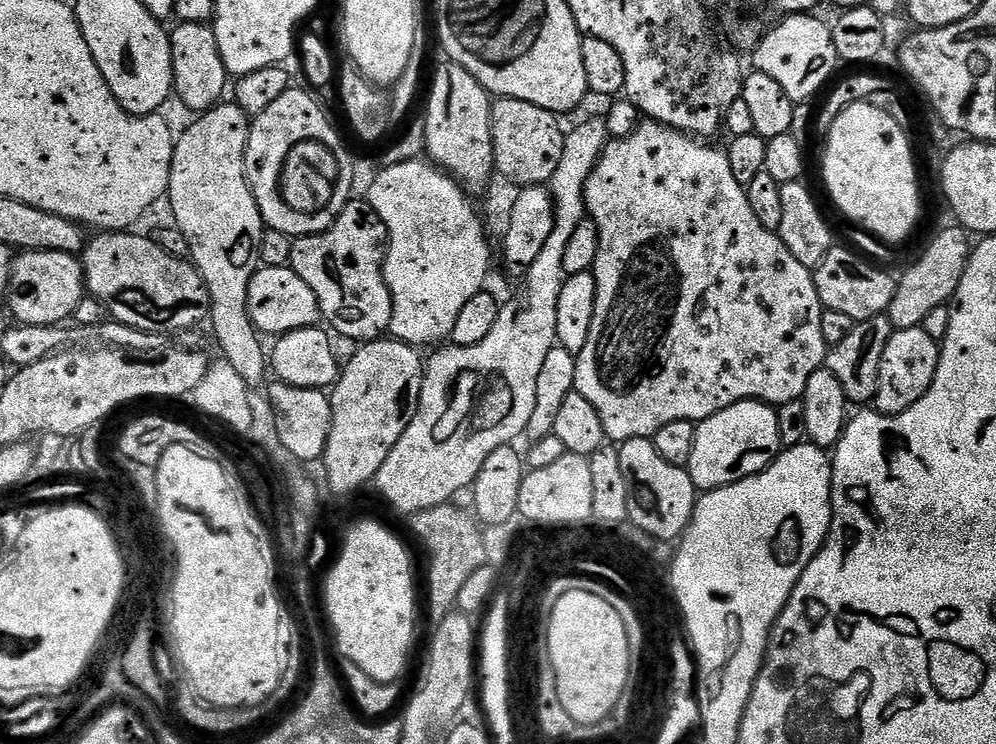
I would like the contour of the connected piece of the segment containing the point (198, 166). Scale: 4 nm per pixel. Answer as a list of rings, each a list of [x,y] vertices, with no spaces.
[[[235,102],[219,103],[215,108],[208,109],[207,112],[197,115],[194,126],[187,130],[186,134],[182,135],[180,140],[175,141],[172,149],[172,165],[170,166],[170,182],[168,183],[168,194],[166,204],[172,207],[172,216],[174,226],[186,236],[189,242],[190,263],[193,268],[199,272],[200,277],[204,279],[204,285],[208,291],[208,302],[210,305],[210,325],[212,324],[212,332],[216,335],[216,344],[220,347],[219,355],[238,370],[238,375],[245,380],[249,386],[260,386],[264,383],[264,375],[269,375],[270,360],[266,355],[266,344],[262,341],[261,333],[257,332],[256,327],[252,325],[252,319],[248,313],[248,291],[250,290],[250,282],[254,278],[254,274],[261,267],[260,263],[260,247],[262,246],[262,238],[266,231],[266,225],[262,214],[256,205],[256,199],[252,193],[252,188],[248,185],[248,176],[244,173],[244,155],[246,154],[246,146],[248,145],[248,129],[250,127],[250,117],[247,116],[238,107]]]

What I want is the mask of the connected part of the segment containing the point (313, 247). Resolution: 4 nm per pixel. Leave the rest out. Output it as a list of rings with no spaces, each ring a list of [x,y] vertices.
[[[353,198],[338,214],[332,225],[313,236],[302,236],[292,241],[292,263],[298,278],[314,290],[314,298],[320,307],[321,317],[326,318],[348,340],[365,342],[379,340],[392,326],[392,299],[384,281],[384,258],[388,254],[388,231],[386,222],[368,204],[367,199]]]

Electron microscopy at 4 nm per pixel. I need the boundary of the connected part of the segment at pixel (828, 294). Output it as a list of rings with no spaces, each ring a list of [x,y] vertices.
[[[834,246],[822,258],[822,262],[814,270],[818,298],[825,308],[838,310],[858,322],[869,320],[875,316],[883,316],[888,311],[890,302],[896,293],[897,277],[867,264],[860,256],[855,256],[848,248]]]

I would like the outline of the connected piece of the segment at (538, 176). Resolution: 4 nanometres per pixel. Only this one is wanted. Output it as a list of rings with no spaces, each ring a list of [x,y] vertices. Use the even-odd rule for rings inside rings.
[[[497,99],[492,105],[492,145],[494,146],[495,171],[500,172],[515,186],[530,184],[547,185],[558,170],[562,147],[548,148],[548,136],[544,132],[532,132],[532,120],[528,116],[516,116],[517,101]]]

